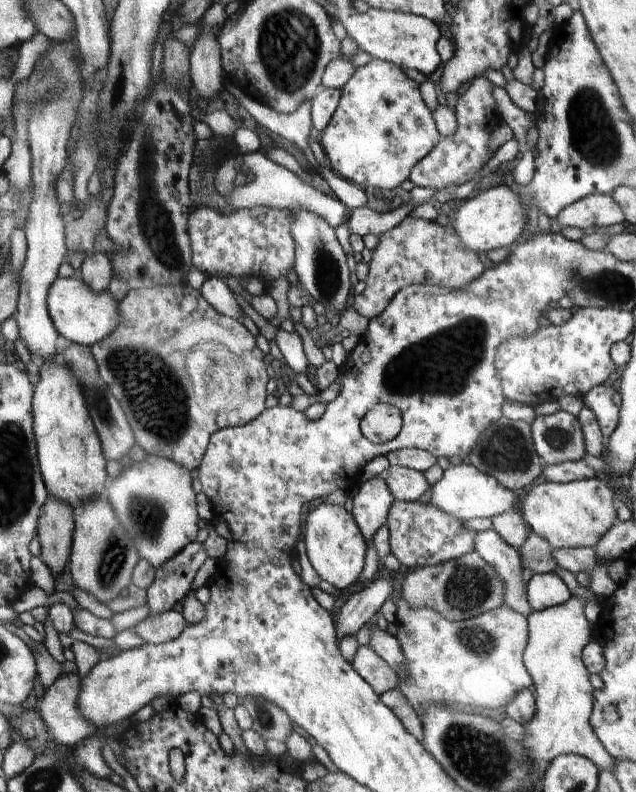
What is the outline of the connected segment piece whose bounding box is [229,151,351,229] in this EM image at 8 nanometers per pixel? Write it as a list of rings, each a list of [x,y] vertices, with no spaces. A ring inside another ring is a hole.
[[[260,151],[244,156],[244,169],[254,174],[254,180],[247,183],[240,177],[233,184],[233,191],[230,194],[231,204],[236,209],[258,210],[263,207],[274,209],[291,210],[291,208],[305,208],[326,220],[333,229],[341,222],[346,221],[351,213],[349,208],[339,200],[334,200],[327,194],[318,191],[315,187],[303,182],[294,172],[270,161]]]

